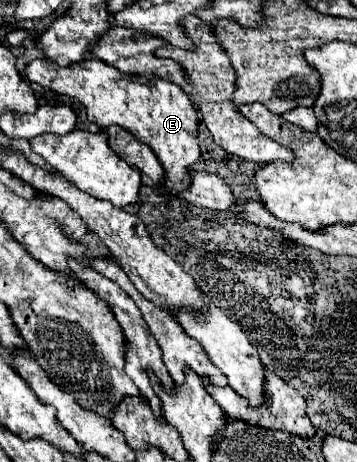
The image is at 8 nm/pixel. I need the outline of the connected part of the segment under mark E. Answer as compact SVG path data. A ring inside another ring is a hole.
M33 60L25 68L27 80L37 82L57 94L79 100L87 108L87 120L100 128L111 125L123 126L129 130L139 142L147 144L159 162L163 164L163 194L171 194L175 190L187 190L191 184L189 166L195 164L201 156L197 138L197 110L189 102L187 94L169 80L147 80L141 76L127 76L115 70L101 60L83 60L79 64L71 64L61 68L51 60Z

